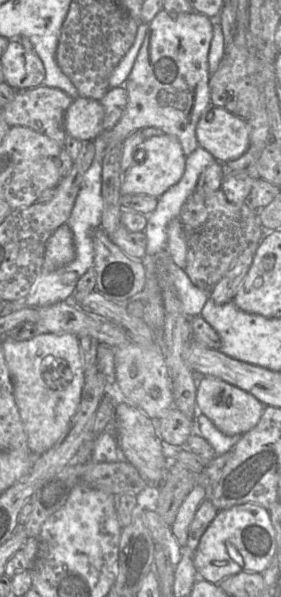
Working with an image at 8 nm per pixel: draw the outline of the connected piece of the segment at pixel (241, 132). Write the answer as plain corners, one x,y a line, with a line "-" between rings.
210,104
196,126
199,146
221,162
235,160
250,146
250,125
247,120
224,108

